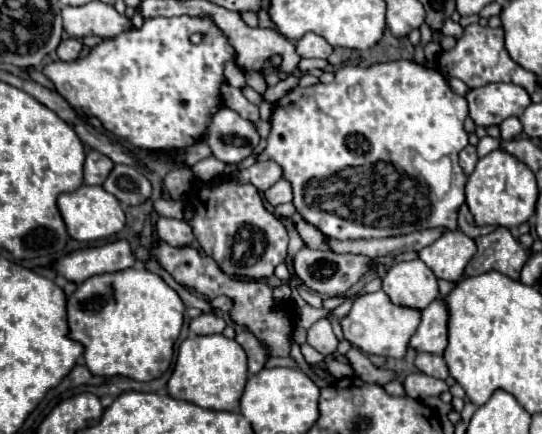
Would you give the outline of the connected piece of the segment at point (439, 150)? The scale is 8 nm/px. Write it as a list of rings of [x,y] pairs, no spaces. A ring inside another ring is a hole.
[[[395,60],[395,62],[385,62],[385,64],[373,64],[369,68],[361,68],[361,66],[351,66],[345,64],[339,70],[335,70],[335,80],[331,84],[315,84],[309,88],[293,88],[291,92],[287,92],[283,98],[279,98],[273,104],[273,112],[271,112],[271,132],[267,136],[267,146],[265,150],[257,156],[257,162],[265,162],[265,160],[273,160],[283,168],[283,178],[287,182],[291,182],[293,186],[293,204],[297,208],[297,212],[309,222],[313,224],[317,230],[321,230],[325,236],[333,236],[339,240],[345,238],[387,238],[387,236],[401,236],[401,234],[411,234],[417,230],[427,230],[427,228],[445,228],[445,230],[455,230],[457,228],[457,212],[459,206],[465,202],[465,174],[457,164],[457,154],[467,146],[467,132],[463,130],[463,122],[467,118],[467,100],[455,92],[451,92],[447,80],[437,72],[437,70],[429,70],[425,66],[415,64],[413,60]],[[411,154],[421,154],[425,156],[425,160],[439,160],[443,156],[449,156],[455,170],[453,170],[453,182],[451,182],[451,190],[447,192],[445,198],[437,198],[427,184],[421,180],[421,176],[417,174],[417,170],[411,166],[409,158]]]

